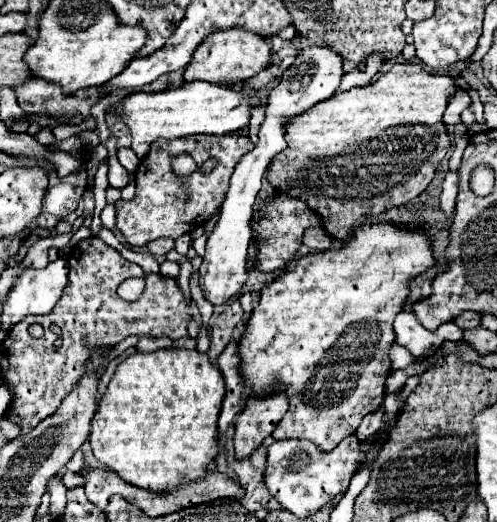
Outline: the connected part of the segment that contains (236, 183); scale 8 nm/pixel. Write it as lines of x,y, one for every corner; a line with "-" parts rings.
309,46
303,48
293,66
289,66
279,84
273,86
271,94
269,94
269,104
267,104
267,112
265,112
265,122
261,124
259,132
257,132
257,144
251,152
247,152
241,162
235,166
235,172
231,176
231,186
227,190
225,202
221,206
221,214
219,214
219,222
215,224
213,232
207,238
207,246
205,246
205,256
203,256
203,264
201,268
207,268
201,276
201,290
203,296
213,304
225,304
229,298
233,298
235,294
239,294
241,286
247,280
247,248
251,244
251,216
253,216
253,204
257,198
257,192
261,190
261,180
265,170
269,168
271,160
285,150
285,126
289,120
293,120
295,116
307,112
309,108
313,108
315,104
323,102
325,98
333,96
339,82
343,76
343,68
341,68
341,56
333,54
331,50
325,50
323,46

